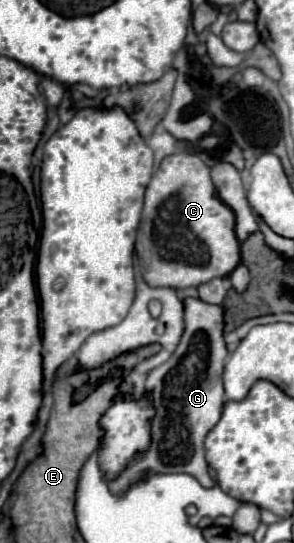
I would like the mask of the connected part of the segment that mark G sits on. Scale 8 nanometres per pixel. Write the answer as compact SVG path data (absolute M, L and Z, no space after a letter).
M186 299L184 335L172 353L172 357L160 367L152 369L146 379L146 389L154 393L156 417L152 421L152 447L144 457L136 457L118 479L110 481L110 491L128 491L140 475L152 473L188 473L200 481L202 487L214 487L214 479L208 475L208 463L204 459L204 439L208 431L220 421L224 405L224 359L228 355L222 329L222 307L210 305L200 299Z

